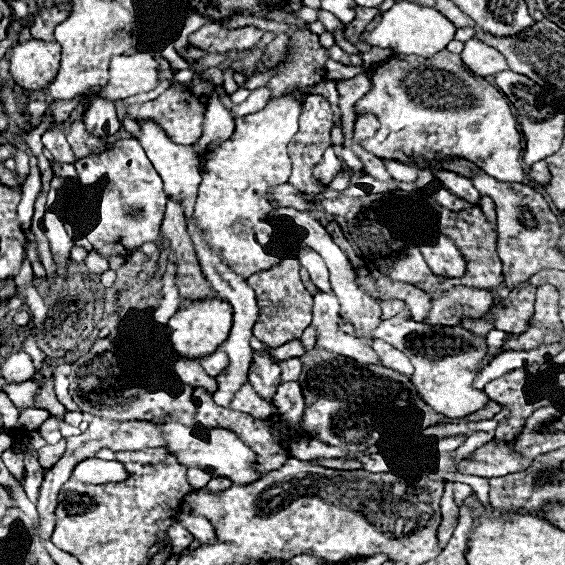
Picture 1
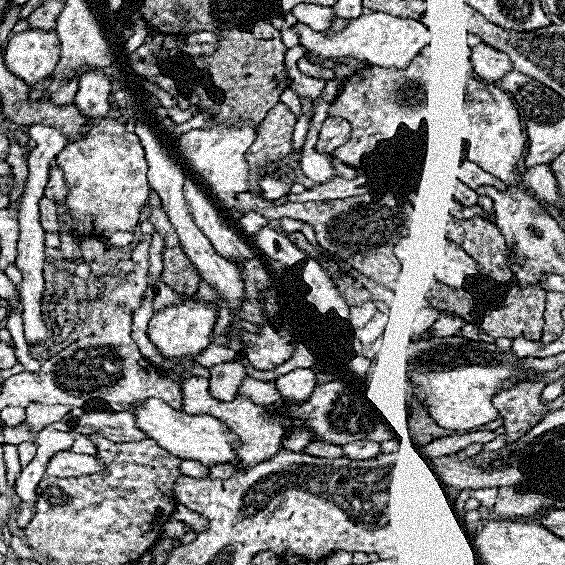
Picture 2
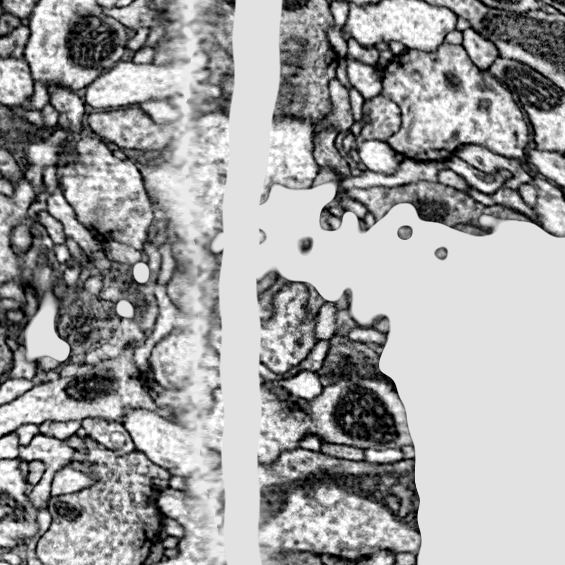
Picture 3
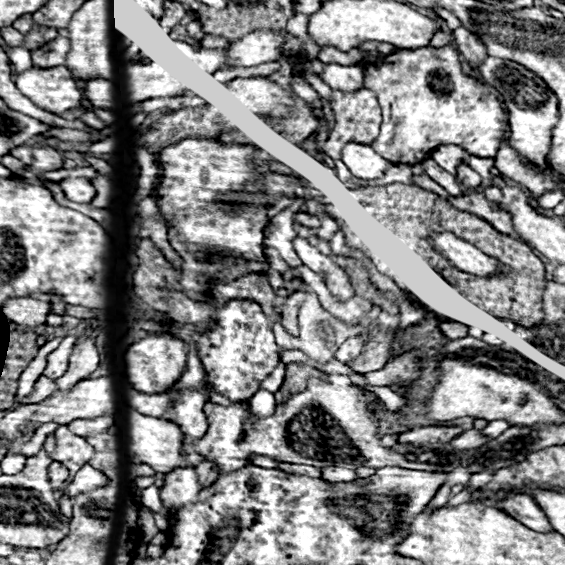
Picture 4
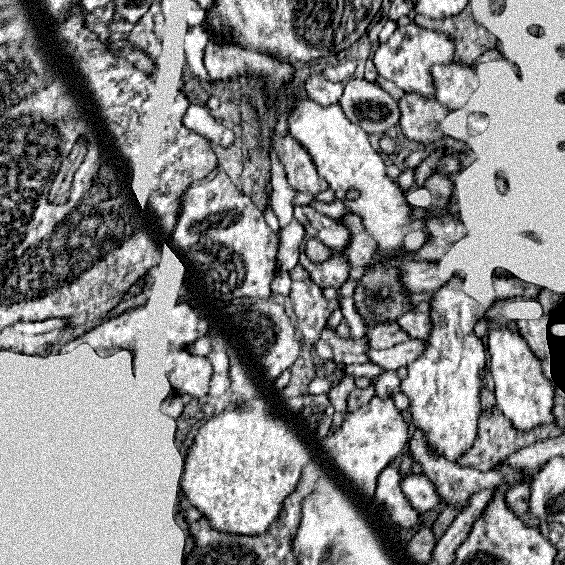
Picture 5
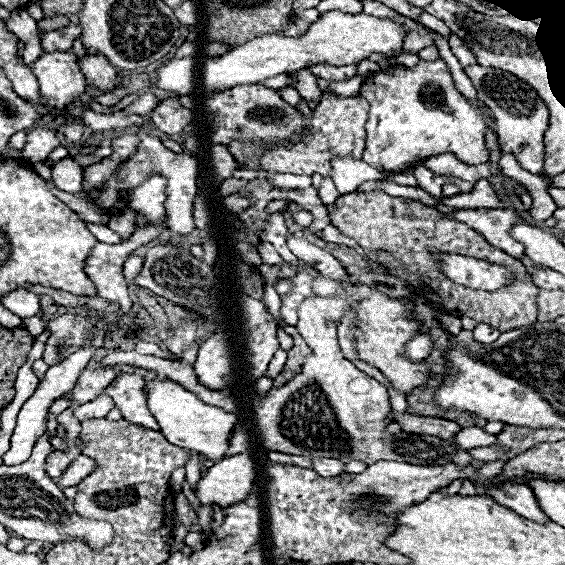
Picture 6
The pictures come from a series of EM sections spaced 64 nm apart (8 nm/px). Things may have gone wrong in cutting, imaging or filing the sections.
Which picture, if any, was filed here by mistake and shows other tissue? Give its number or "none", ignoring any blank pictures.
5

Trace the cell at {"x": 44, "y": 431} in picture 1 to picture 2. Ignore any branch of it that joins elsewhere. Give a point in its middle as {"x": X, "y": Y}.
{"x": 39, "y": 416}

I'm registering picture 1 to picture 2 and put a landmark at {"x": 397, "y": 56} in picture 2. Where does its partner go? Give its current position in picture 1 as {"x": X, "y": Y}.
{"x": 421, "y": 49}

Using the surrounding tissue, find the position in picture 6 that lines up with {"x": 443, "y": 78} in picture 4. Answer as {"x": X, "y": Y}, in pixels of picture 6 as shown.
{"x": 435, "y": 88}

